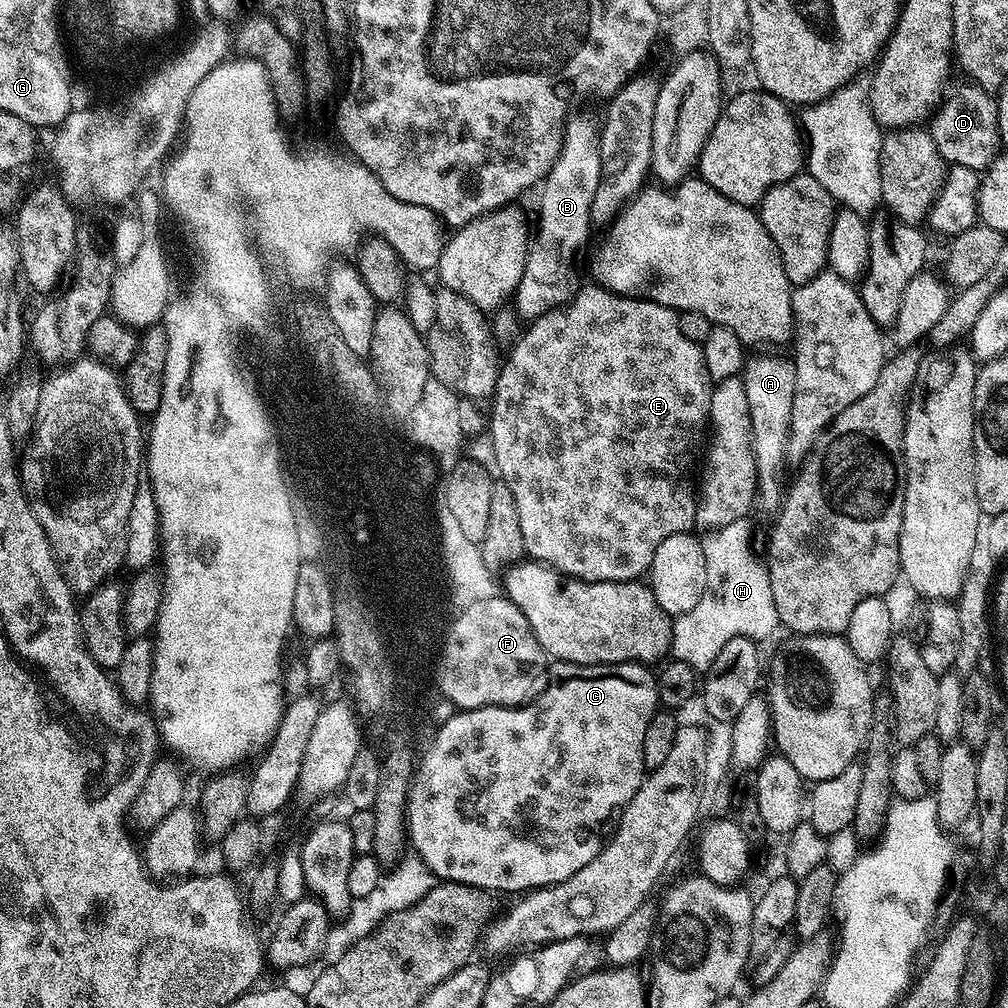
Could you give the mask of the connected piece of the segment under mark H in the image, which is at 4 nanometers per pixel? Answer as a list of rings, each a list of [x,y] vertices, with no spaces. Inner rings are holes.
[[[747,519],[730,522],[730,526],[715,529],[712,536],[703,537],[706,558],[706,590],[698,604],[689,613],[675,617],[672,625],[671,655],[677,660],[686,662],[697,674],[707,673],[712,667],[714,658],[718,658],[718,650],[730,642],[730,638],[751,636],[761,638],[768,636],[778,628],[780,619],[778,610],[774,610],[774,594],[770,594],[770,578],[765,561],[752,553],[752,528]]]

